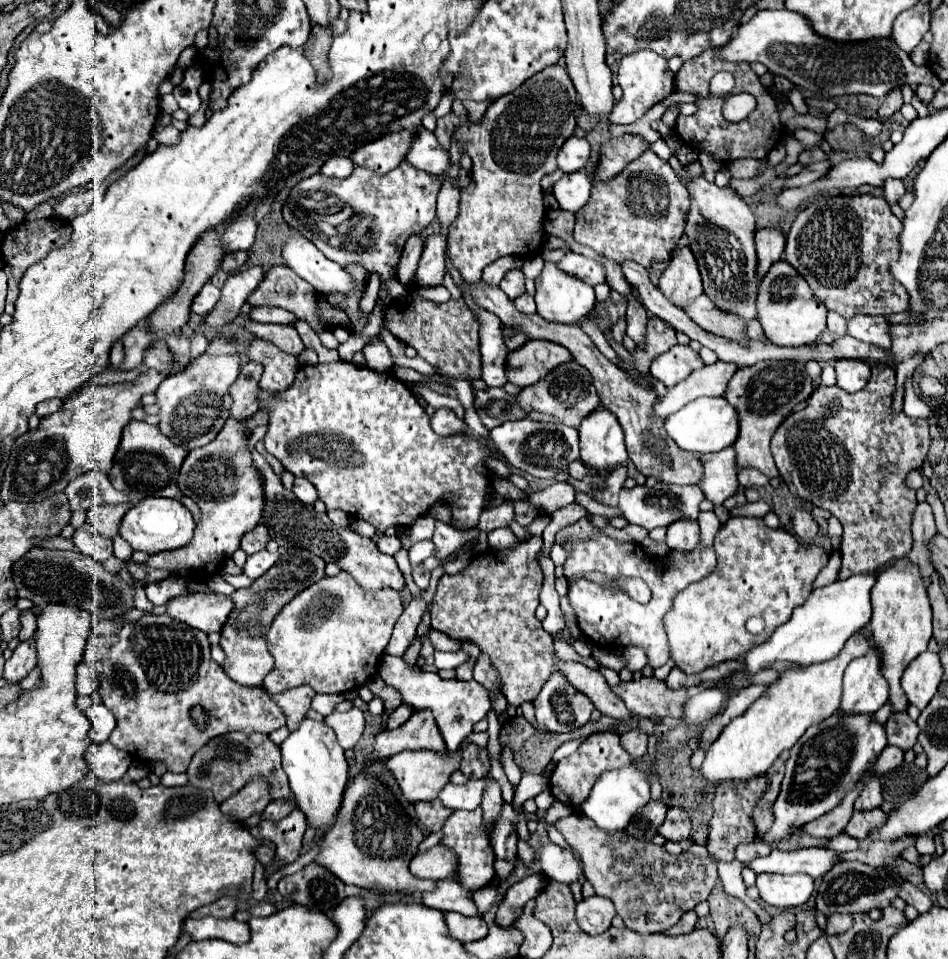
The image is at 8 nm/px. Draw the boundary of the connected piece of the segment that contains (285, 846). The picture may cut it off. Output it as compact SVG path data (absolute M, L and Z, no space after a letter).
M298 808L284 820L272 822L264 818L258 824L260 838L276 844L276 866L286 866L298 858L304 832L306 832L306 816Z

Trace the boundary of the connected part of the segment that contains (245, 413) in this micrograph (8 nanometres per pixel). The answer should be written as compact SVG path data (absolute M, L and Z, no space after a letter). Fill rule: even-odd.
M250 360L242 366L240 376L232 384L230 394L232 394L234 404L232 404L230 414L236 420L246 420L246 418L250 418L252 414L258 412L260 402L258 402L256 396L258 396L258 380L260 380L262 372L264 372L264 366Z

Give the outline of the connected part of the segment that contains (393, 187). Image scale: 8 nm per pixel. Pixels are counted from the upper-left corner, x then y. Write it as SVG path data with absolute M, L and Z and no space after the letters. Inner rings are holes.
M402 162L388 174L376 174L370 168L356 166L354 172L344 178L328 178L324 174L316 174L304 178L296 188L292 188L286 204L284 204L284 220L296 232L300 232L306 240L310 240L326 258L340 266L360 264L368 274L378 274L380 282L386 284L388 296L402 298L408 288L398 284L394 278L394 268L400 260L404 244L410 236L420 234L434 218L436 218L436 194L440 190L440 180L428 172L420 172L412 168L408 162Z

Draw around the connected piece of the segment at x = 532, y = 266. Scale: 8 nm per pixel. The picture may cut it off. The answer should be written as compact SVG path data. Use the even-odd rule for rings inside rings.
M534 256L534 258L528 258L528 260L524 262L524 266L522 266L522 272L524 272L524 276L526 276L526 278L532 278L532 280L536 280L536 278L540 276L542 268L544 268L544 262L542 262L538 256Z

